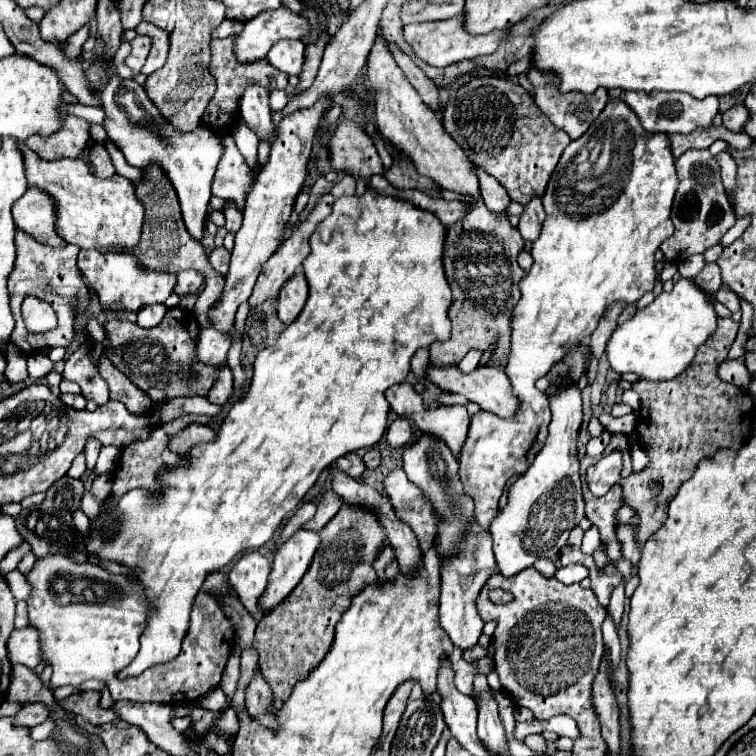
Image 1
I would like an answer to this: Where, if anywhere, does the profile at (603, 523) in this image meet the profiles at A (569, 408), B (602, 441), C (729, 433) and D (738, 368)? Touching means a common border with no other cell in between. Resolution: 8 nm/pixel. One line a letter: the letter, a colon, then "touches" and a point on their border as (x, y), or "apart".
A: touches (581, 486)
B: touches (589, 456)
C: touches (621, 492)
D: apart

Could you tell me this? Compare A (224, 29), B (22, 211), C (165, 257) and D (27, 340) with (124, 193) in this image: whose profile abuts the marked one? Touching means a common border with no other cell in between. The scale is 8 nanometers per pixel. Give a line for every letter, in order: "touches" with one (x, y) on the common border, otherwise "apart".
A: apart
B: touches (53, 212)
C: touches (141, 228)
D: touches (77, 245)

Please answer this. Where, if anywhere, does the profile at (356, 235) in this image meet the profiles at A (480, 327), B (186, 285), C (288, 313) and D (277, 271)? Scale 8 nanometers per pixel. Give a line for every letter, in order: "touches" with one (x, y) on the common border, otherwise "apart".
A: touches (449, 291)
B: apart
C: touches (306, 299)
D: touches (313, 232)

